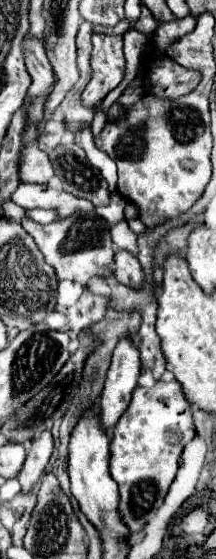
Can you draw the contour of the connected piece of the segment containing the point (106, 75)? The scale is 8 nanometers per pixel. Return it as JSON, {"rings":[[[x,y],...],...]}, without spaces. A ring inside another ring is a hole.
{"rings":[[[94,35],[92,43],[92,79],[82,93],[84,105],[88,107],[104,99],[112,89],[116,89],[126,69],[122,53],[122,35]]]}

